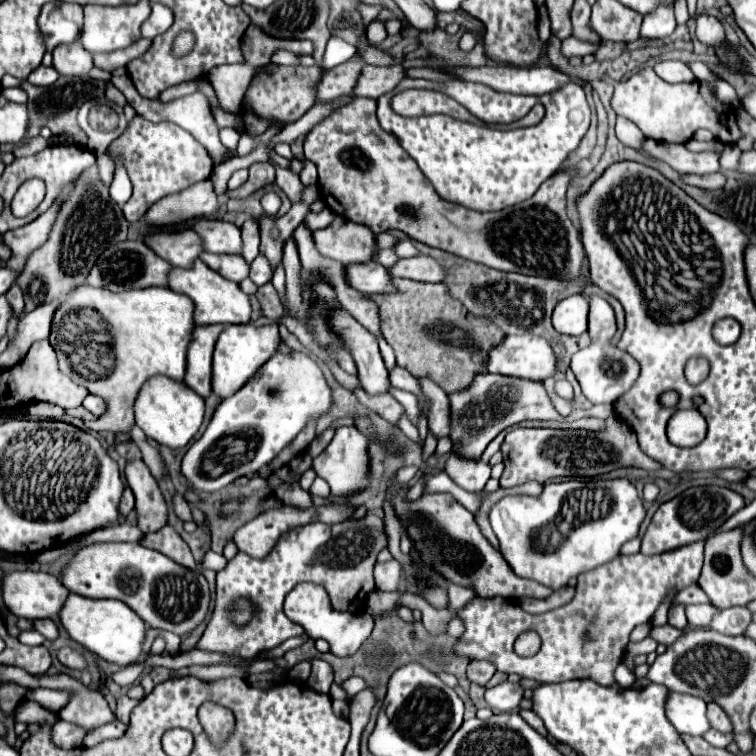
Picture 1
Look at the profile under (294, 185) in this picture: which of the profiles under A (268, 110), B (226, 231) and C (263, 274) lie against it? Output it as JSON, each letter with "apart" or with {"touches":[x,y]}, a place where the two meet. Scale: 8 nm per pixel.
{"A":"apart","B":"apart","C":"apart"}

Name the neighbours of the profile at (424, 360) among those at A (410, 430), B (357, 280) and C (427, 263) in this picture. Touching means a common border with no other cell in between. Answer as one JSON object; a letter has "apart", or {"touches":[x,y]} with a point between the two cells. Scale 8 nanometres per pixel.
{"A":"apart","B":{"touches":[386,292]},"C":{"touches":[416,280]}}

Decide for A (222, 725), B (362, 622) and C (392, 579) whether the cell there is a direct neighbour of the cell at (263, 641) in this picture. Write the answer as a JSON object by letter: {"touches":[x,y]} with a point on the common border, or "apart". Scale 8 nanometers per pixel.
{"A":"apart","B":{"touches":[328,596]},"C":{"touches":[373,575]}}

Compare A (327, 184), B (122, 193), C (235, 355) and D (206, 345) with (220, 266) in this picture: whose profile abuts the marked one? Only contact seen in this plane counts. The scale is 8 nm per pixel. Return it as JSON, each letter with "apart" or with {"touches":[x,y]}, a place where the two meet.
{"A":"apart","B":"apart","C":"apart","D":"apart"}

